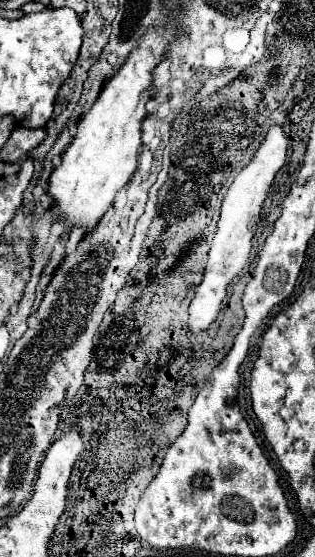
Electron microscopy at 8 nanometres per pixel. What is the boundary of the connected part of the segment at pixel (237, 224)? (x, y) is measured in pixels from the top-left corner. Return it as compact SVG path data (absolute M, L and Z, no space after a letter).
M271 125L267 139L261 143L261 147L257 149L251 163L239 171L239 175L233 179L233 183L227 189L223 205L221 205L221 217L217 223L217 233L215 233L215 239L213 239L211 249L209 249L209 263L205 267L205 277L203 277L201 285L197 287L195 299L189 305L189 329L193 333L207 329L215 321L215 317L219 313L219 305L225 297L227 285L245 269L245 265L249 261L251 239L257 231L261 205L267 199L269 187L271 187L277 171L287 161L287 145L289 145L289 139L287 139L283 127Z

